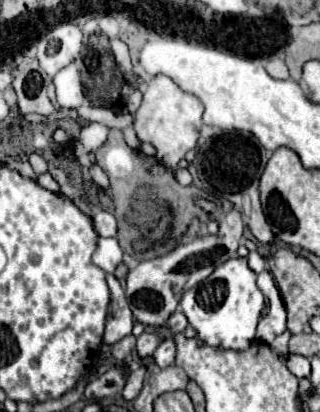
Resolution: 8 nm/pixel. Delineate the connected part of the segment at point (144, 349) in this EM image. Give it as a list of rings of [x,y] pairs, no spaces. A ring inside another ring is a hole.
[[[145,331],[145,333],[141,333],[141,335],[137,337],[137,345],[135,345],[137,355],[139,355],[141,359],[151,357],[153,351],[159,347],[159,343],[161,343],[161,339],[159,339],[157,333],[153,333],[153,331]]]

